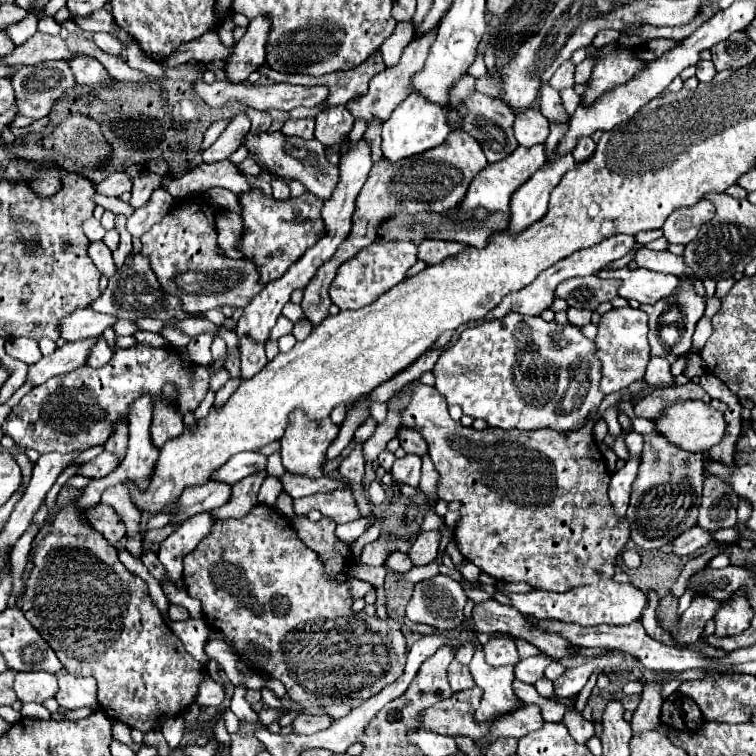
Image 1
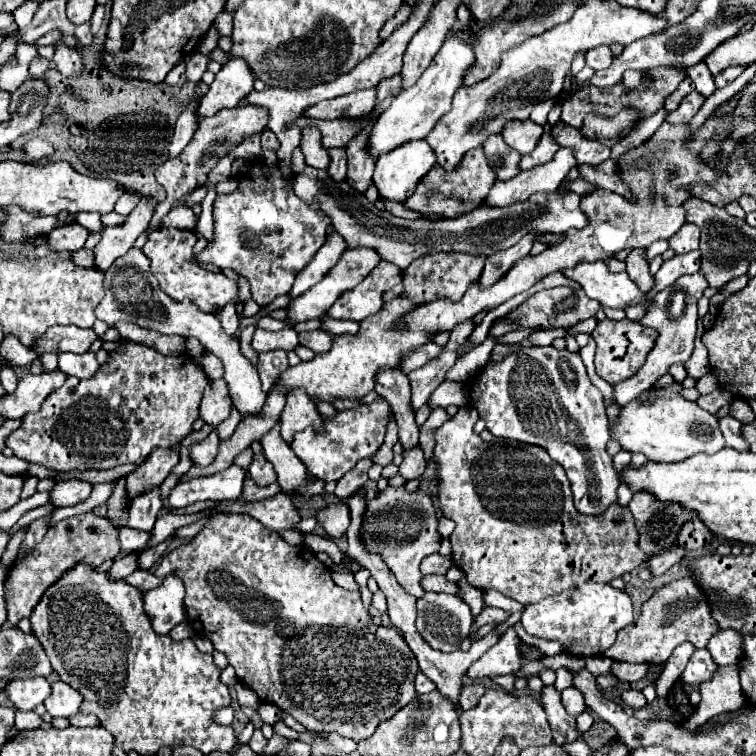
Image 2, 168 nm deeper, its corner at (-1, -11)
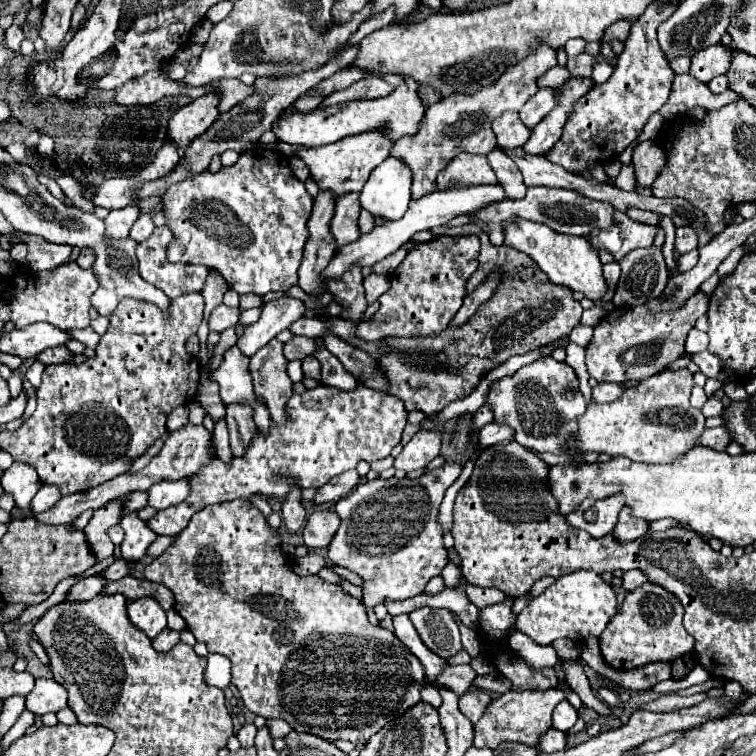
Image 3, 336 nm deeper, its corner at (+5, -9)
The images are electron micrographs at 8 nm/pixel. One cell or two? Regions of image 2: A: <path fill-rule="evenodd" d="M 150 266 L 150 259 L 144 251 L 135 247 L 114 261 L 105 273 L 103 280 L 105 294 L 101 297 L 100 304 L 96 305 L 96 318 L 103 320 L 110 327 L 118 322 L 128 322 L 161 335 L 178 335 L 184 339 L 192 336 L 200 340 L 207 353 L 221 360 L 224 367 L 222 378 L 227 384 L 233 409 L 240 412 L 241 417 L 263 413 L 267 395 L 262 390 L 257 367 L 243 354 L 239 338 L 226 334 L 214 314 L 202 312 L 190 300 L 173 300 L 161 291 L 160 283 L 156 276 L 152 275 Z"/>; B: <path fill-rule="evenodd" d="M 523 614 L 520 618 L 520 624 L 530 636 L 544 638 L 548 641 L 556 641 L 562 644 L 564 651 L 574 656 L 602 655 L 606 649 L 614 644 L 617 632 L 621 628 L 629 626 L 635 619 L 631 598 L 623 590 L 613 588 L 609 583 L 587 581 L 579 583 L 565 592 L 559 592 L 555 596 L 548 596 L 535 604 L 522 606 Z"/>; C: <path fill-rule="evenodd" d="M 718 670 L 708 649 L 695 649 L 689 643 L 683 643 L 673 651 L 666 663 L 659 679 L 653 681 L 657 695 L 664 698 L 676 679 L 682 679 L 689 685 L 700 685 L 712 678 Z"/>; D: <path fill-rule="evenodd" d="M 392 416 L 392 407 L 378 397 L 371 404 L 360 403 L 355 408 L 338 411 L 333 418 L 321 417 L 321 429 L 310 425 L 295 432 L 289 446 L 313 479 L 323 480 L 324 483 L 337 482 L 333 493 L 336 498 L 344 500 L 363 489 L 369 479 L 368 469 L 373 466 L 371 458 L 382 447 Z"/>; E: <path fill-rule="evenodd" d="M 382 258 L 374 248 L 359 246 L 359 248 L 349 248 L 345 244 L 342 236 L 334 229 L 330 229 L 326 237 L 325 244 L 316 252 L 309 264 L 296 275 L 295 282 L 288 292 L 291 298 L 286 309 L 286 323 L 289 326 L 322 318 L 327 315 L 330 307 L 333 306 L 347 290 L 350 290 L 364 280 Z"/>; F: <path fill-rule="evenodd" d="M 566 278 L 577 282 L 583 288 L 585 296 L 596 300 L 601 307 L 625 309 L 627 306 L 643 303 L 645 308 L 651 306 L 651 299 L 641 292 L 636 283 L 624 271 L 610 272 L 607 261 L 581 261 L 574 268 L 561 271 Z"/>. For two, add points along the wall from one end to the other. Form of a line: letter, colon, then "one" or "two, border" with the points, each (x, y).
A: one
B: one
C: two, border (695, 649), (691, 653), (680, 677)
D: two, border (370, 459), (362, 459), (336, 481)
E: two, border (346, 246), (334, 265), (317, 283), (314, 283), (291, 299)
F: one

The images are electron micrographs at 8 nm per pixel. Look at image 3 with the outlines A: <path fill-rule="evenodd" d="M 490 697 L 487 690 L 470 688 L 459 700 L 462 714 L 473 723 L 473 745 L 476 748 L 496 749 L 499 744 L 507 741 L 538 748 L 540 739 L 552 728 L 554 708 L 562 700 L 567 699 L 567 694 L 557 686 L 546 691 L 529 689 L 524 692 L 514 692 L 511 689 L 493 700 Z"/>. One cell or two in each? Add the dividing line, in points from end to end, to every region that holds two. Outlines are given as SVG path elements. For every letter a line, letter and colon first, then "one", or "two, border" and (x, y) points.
A: two, border (491, 699), (483, 709), (481, 716), (473, 723)

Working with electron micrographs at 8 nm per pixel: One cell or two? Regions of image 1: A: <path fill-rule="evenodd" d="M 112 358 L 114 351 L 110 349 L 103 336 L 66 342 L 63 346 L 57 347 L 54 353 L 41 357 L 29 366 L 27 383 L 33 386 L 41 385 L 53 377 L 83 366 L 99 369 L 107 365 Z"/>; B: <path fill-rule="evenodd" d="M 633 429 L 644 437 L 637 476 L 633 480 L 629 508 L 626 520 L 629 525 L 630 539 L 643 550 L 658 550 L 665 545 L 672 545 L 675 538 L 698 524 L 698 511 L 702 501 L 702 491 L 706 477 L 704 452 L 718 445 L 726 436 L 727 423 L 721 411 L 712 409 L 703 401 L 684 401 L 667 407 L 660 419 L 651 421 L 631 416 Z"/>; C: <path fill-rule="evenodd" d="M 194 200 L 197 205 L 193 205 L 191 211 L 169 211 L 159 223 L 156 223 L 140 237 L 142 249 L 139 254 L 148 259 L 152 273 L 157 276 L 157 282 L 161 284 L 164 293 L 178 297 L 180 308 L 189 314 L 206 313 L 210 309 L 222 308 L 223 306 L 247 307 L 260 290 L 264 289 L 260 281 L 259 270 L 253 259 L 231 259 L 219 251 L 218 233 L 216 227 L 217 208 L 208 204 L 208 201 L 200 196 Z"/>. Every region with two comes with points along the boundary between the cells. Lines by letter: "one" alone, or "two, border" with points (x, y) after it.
A: two, border (98, 338), (87, 357), (86, 362), (88, 365)
B: two, border (654, 421), (655, 427), (672, 443), (678, 444), (684, 450), (700, 451), (702, 453)
C: one

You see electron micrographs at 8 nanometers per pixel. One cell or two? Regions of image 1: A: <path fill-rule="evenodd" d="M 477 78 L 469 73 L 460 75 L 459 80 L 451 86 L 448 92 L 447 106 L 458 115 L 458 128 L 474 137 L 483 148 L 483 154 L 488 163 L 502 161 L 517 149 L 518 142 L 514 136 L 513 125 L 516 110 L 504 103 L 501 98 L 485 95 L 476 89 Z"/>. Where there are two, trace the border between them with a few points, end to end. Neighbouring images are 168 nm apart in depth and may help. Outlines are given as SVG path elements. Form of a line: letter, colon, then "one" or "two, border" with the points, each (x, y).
A: one

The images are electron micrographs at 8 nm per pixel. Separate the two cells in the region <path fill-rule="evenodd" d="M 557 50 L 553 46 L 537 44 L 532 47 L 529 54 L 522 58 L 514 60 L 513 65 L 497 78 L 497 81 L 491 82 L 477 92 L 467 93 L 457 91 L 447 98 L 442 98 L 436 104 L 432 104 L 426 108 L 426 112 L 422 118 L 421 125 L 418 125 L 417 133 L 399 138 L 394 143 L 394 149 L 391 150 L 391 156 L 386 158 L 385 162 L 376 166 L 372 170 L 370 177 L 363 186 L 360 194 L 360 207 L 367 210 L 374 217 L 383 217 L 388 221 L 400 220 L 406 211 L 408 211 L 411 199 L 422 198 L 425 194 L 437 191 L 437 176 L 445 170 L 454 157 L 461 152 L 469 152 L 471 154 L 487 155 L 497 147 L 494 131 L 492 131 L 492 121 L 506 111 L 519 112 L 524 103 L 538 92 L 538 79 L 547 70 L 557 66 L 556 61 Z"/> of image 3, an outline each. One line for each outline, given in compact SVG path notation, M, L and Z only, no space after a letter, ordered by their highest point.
M537 44L532 47L529 54L522 58L514 60L513 65L509 69L504 70L504 73L497 78L497 81L491 82L489 85L484 86L477 92L467 93L457 91L447 98L442 98L436 104L432 104L426 108L426 112L422 118L421 125L418 125L417 133L414 135L407 135L399 138L394 143L394 149L391 150L391 155L402 159L410 166L412 176L411 199L422 198L425 194L437 191L437 176L445 170L454 157L461 154L461 152L469 152L471 154L487 155L497 147L494 131L492 131L492 121L506 111L519 112L524 106L524 103L533 97L538 92L538 79L547 70L557 66L556 61L557 50L553 46Z
M391 155L372 170L359 191L360 207L374 217L400 220L411 201L412 176L410 166Z

